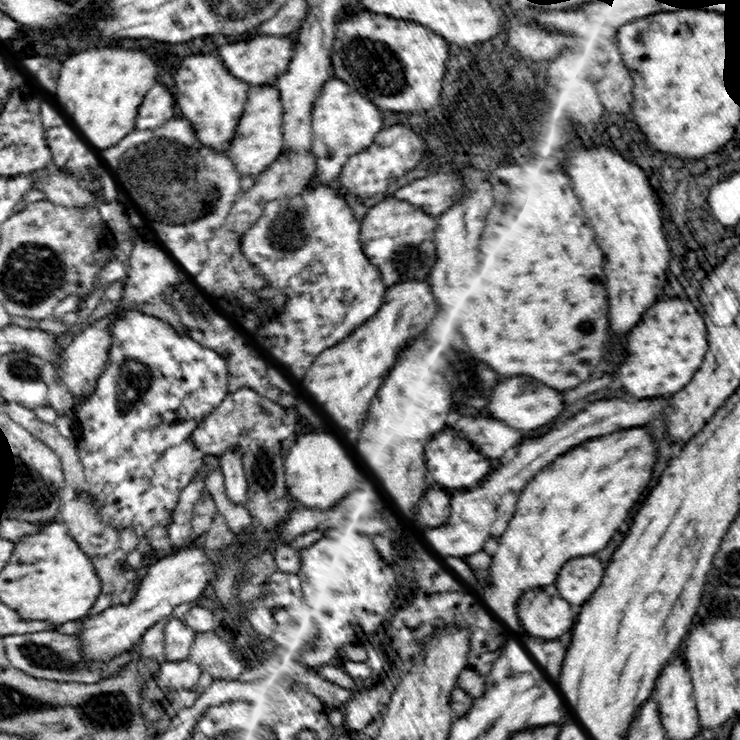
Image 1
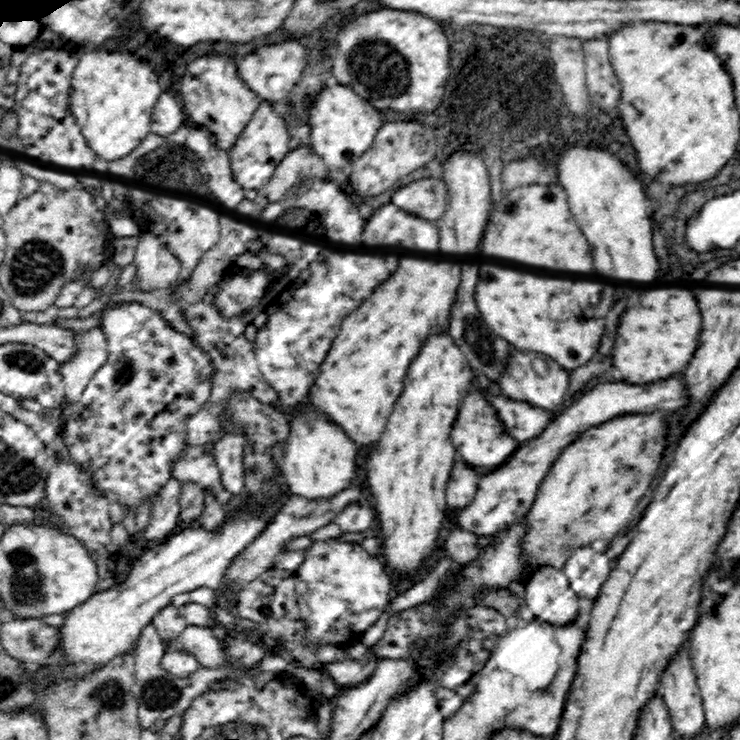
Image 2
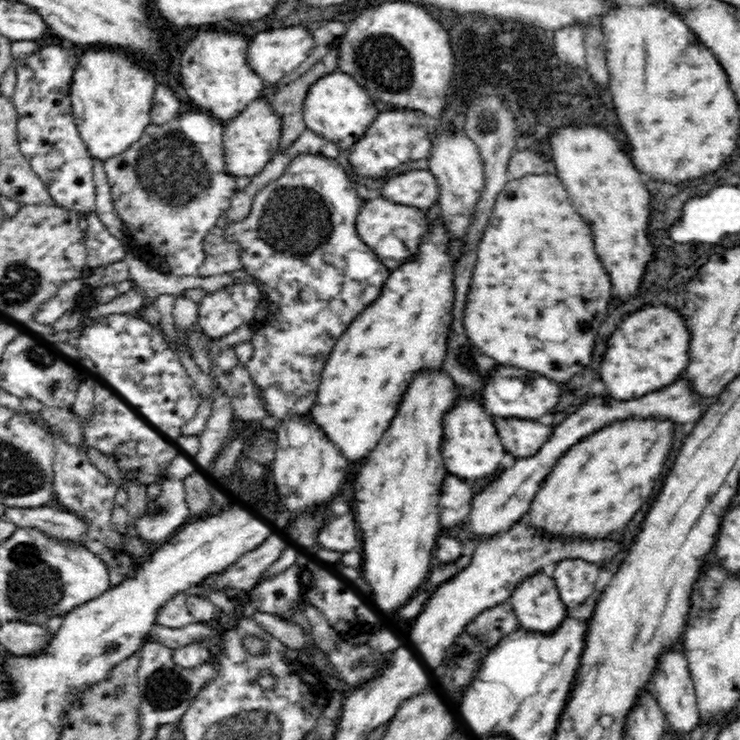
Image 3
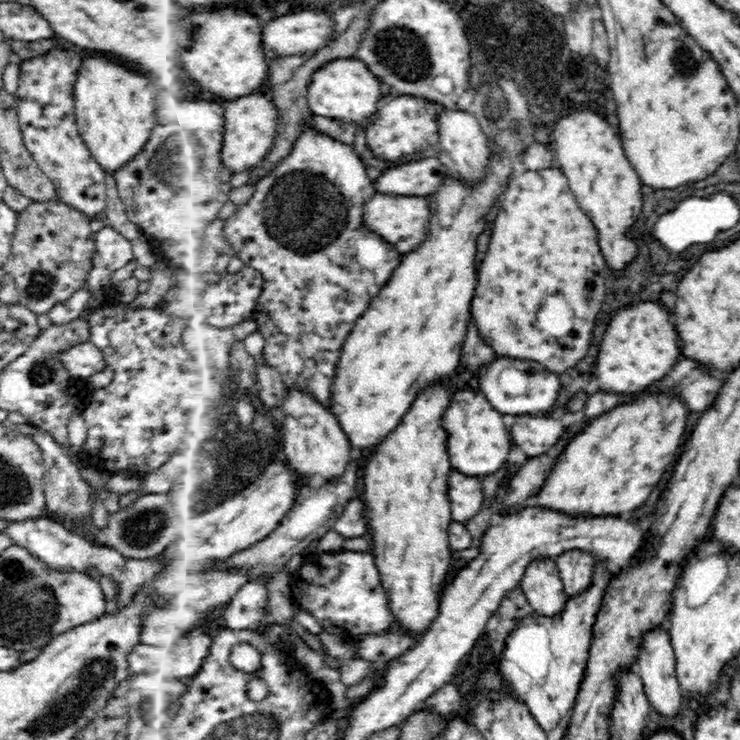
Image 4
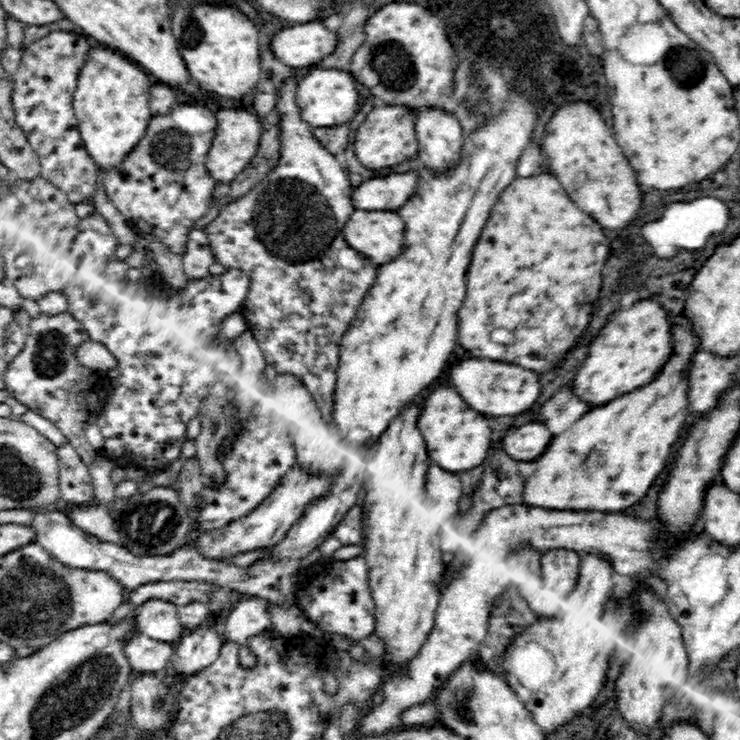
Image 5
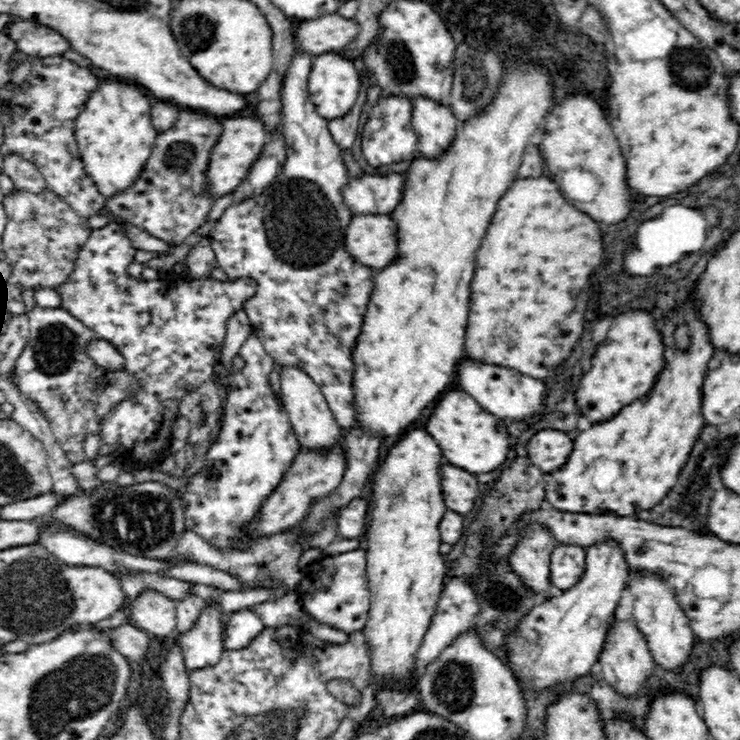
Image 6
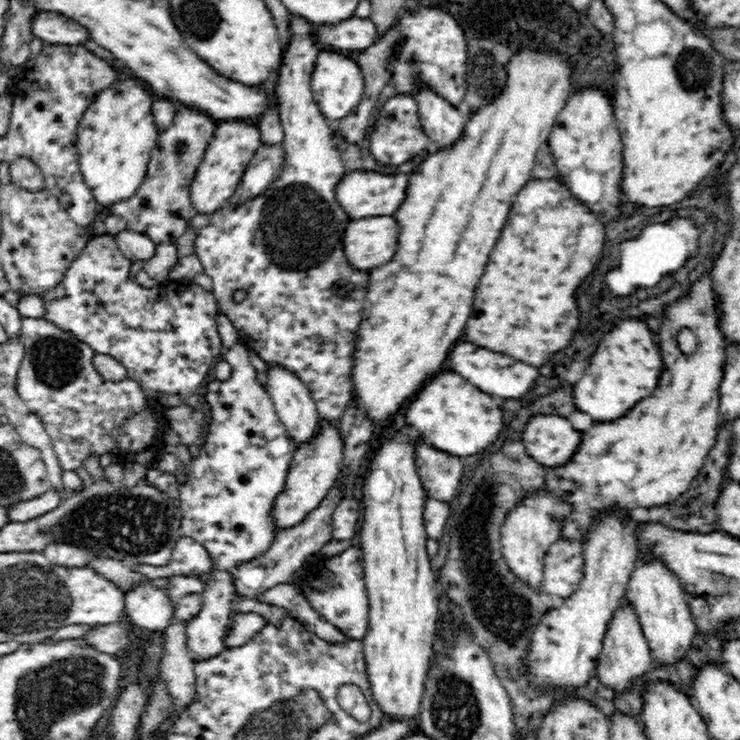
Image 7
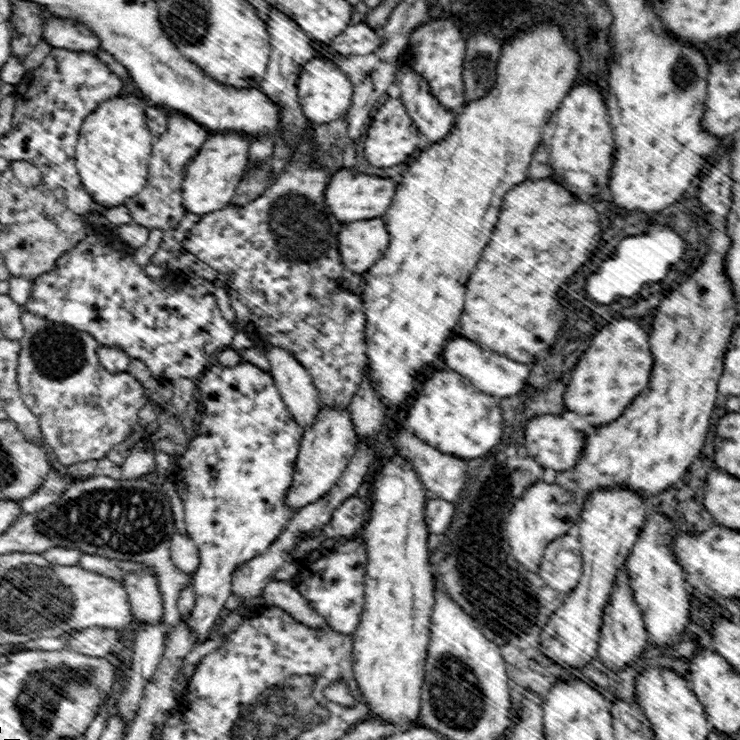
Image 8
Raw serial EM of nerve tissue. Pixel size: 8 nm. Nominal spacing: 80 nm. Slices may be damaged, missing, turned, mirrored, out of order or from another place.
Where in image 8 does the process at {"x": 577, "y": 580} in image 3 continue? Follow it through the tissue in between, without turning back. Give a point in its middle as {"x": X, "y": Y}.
{"x": 561, "y": 565}

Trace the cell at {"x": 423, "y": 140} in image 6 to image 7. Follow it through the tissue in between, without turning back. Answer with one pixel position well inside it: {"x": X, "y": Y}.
{"x": 439, "y": 118}

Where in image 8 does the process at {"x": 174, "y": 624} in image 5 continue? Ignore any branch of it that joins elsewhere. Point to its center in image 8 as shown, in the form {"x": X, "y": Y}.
{"x": 146, "y": 599}

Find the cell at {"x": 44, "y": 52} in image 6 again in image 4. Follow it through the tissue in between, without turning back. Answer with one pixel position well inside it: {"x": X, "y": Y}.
{"x": 18, "y": 22}

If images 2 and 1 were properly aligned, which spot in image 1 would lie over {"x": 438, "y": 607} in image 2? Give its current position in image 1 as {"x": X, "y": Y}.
{"x": 443, "y": 606}

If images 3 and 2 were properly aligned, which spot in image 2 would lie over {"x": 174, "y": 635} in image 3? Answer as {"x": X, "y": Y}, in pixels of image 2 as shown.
{"x": 167, "y": 640}

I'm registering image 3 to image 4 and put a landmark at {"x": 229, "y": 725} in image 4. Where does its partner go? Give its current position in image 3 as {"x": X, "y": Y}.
{"x": 239, "y": 713}

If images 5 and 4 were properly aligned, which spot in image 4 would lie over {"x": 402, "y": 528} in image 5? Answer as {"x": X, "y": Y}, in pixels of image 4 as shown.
{"x": 407, "y": 523}

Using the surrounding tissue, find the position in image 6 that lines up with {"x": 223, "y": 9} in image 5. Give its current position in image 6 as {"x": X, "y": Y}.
{"x": 233, "y": 9}

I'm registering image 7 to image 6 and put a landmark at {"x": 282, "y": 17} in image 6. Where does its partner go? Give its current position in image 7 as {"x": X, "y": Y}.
{"x": 286, "y": 14}

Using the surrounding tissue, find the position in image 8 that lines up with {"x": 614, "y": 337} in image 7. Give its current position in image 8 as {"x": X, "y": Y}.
{"x": 612, "y": 333}

